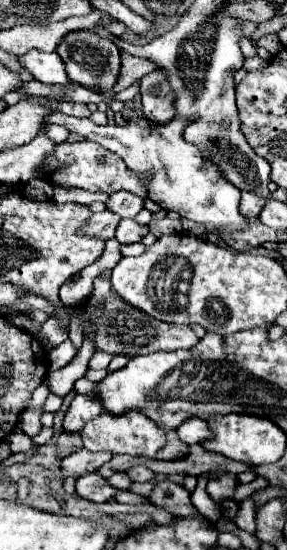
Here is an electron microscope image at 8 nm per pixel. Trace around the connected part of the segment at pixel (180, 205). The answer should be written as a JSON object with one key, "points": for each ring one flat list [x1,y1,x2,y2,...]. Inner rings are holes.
{"points":[[54,111,46,115,46,125,58,123,64,125,68,131,76,131,82,137,100,143,102,147,118,153,126,165,138,175,150,175,148,195,154,199,162,209,176,211,180,217,202,223,212,229,244,229,256,223,258,219,248,219,240,213,240,191,218,175,216,167,206,161,200,151,182,139,182,119,174,117,166,125,150,125,150,121,142,113,134,113,132,123,120,125,94,125,90,119,76,119,64,113]]}

